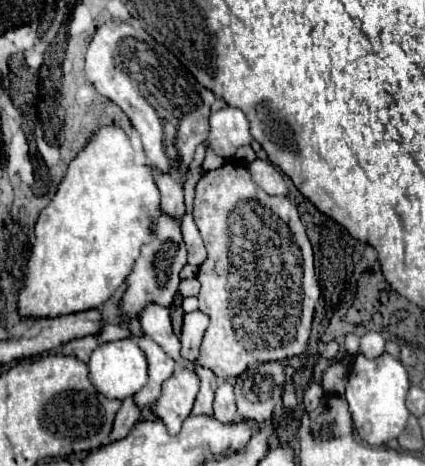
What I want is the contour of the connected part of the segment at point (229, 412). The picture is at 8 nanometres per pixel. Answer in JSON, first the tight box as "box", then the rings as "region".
{"box":[213,382,237,422],"region":[[[223,382],[217,392],[215,392],[215,402],[213,402],[213,414],[221,422],[231,422],[237,418],[237,408],[235,408],[235,394],[233,394],[233,384]]]}

